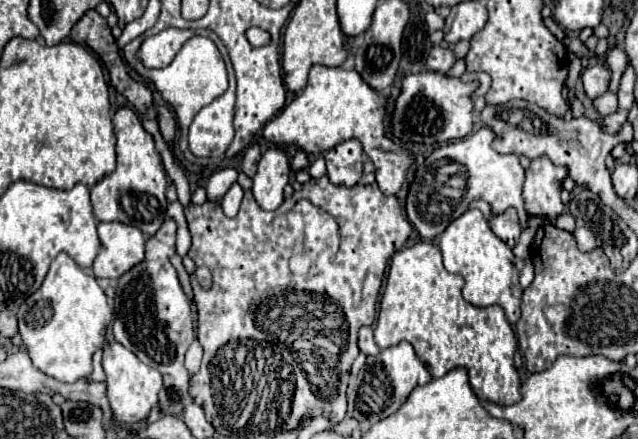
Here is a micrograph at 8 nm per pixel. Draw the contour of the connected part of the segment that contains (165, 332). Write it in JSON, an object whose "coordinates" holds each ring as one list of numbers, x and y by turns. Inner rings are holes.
{"coordinates":[[167,219,161,229,147,241,145,245,145,261,141,265,135,265,129,269,129,273,123,273,117,283,115,291,115,323,113,323,113,335,115,341,125,345,129,351,133,351,145,365,155,367,163,375,163,389,159,393,159,405,163,413,181,415,183,407,191,401,189,397,189,375,183,365,185,353,189,345,193,343,195,329,193,329,193,315,191,315,191,303,181,289,181,283,177,279,177,271,171,265,171,257,175,255,175,221]]}

